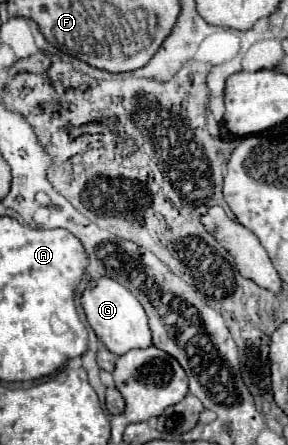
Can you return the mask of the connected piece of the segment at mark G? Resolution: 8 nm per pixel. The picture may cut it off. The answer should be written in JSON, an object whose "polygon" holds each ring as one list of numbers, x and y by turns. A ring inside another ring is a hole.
{"polygon":[[105,277,91,281,81,295,81,307,87,315,87,323,111,353,125,355,131,349,143,349,151,345,147,315,135,295,131,295,131,291,127,291,121,283]]}

